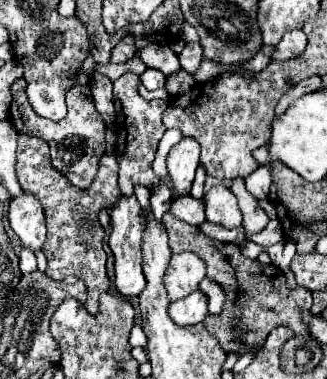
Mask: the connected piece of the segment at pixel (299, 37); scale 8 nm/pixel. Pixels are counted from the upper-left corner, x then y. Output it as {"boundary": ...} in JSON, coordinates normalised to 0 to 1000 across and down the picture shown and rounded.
{"boundary":[[[887,79],[862,95],[862,106],[838,121],[832,158],[875,158],[924,142],[936,127],[936,90],[924,79]]]}

